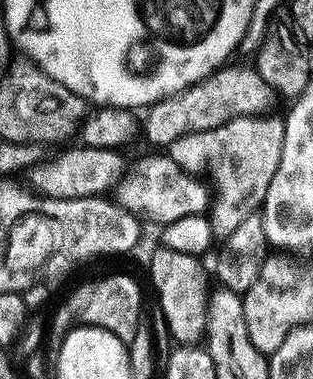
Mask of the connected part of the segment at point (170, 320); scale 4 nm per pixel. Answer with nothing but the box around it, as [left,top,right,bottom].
[152,246,210,345]

